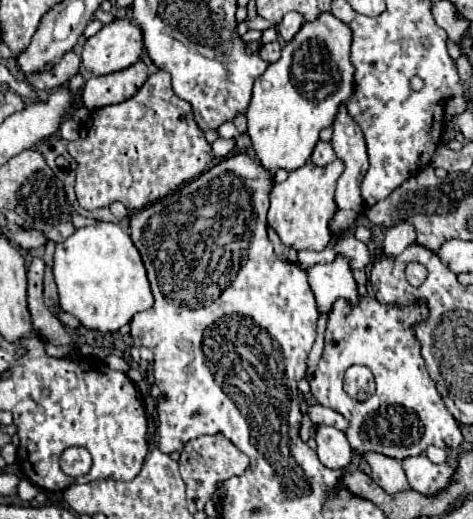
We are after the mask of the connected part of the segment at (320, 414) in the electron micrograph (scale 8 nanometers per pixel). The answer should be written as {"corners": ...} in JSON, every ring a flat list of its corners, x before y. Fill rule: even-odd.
{"corners":[[310,401,308,415,312,419,310,437,314,437,316,435,316,429,322,427,322,425,332,425,332,427,336,427,340,431,346,431,346,427,348,427,348,423,346,423,346,419,342,415,338,415,334,409,328,409,328,407,324,407,320,403,314,403,314,401]]}

